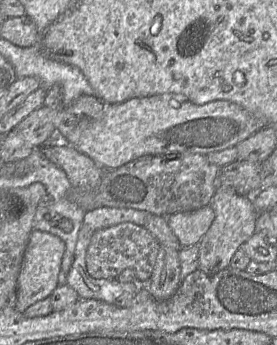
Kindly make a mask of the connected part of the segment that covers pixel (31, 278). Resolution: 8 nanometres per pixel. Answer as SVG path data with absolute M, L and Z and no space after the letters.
M32 230L26 246L21 270L17 279L16 310L24 313L34 303L48 298L58 286L58 277L61 270L65 243L51 233Z

